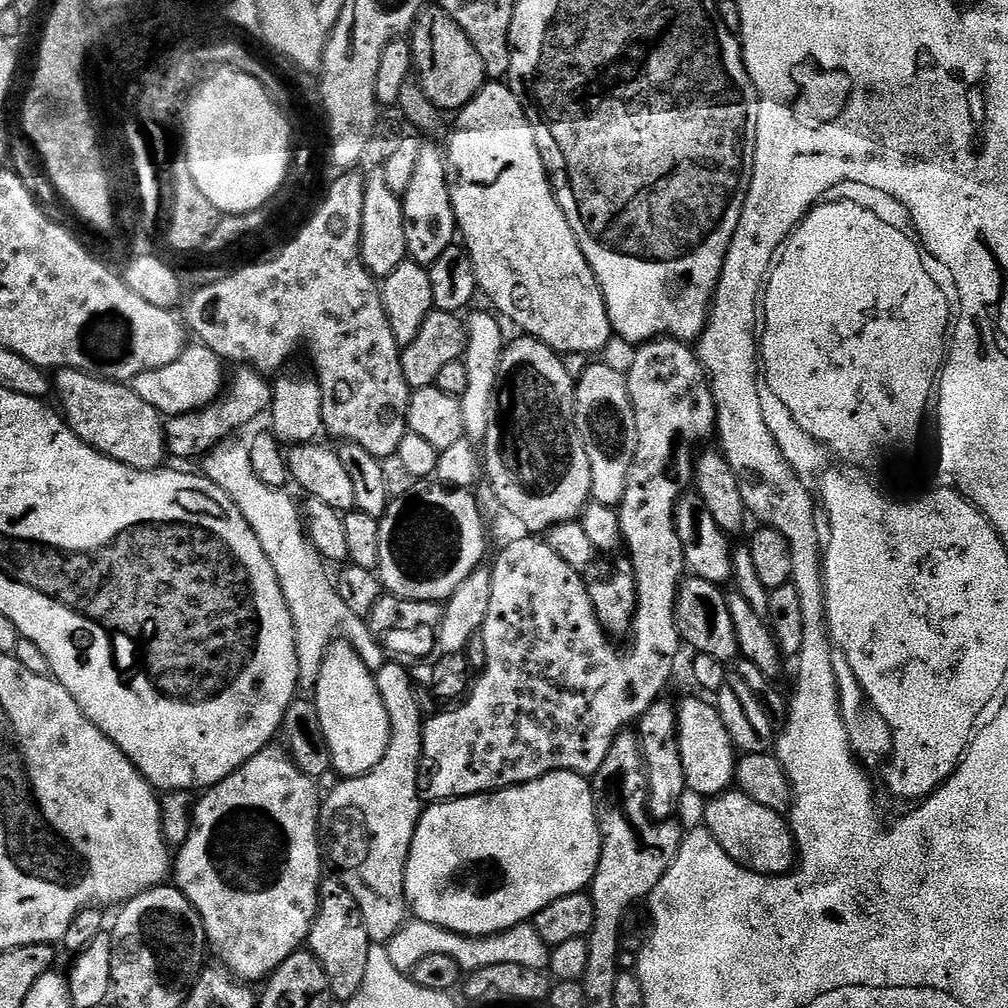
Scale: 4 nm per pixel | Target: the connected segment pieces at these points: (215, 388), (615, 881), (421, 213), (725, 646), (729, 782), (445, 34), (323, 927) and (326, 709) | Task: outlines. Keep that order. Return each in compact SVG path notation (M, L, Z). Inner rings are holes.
M199 342L193 345L193 348L192 345L185 347L184 353L174 362L170 362L170 366L162 366L158 370L146 370L130 382L130 387L138 394L138 398L154 406L157 412L165 417L171 418L187 412L197 412L207 404L213 404L226 387L225 365L220 357L215 356Z
M635 731L619 732L614 738L614 746L610 746L610 754L606 754L602 766L598 766L590 783L594 794L596 821L600 827L600 861L590 885L590 895L594 902L594 926L586 937L590 958L586 962L586 974L582 983L584 986L610 986L616 981L617 960L622 949L620 945L622 918L633 906L651 897L652 891L658 886L666 870L670 870L680 849L680 843L684 841L685 829L679 828L676 822L657 822L649 816L648 774Z
M426 143L421 147L414 166L414 178L410 178L410 186L404 191L402 203L408 259L425 266L438 262L438 257L453 248L458 240L456 215L448 189L446 156L441 149L439 152L434 145Z
M693 576L685 577L676 593L675 618L681 641L687 647L689 645L693 653L708 654L725 664L733 663L739 657L727 595L719 585Z
M699 695L692 696L689 700L679 701L678 711L676 713L676 741L680 747L680 757L682 758L682 770L686 774L688 783L687 791L689 793L697 792L703 798L721 796L733 787L736 778L736 766L738 763L738 749L732 743L730 734L720 717L719 707L707 704Z
M439 6L425 8L422 16L424 21L417 23L410 33L414 72L417 77L420 75L418 87L441 113L459 113L485 85L484 63L478 58L478 50L470 46L470 38L462 34L462 26L445 16Z
M325 879L319 893L320 905L312 922L306 948L322 966L328 979L329 993L335 999L337 996L341 1002L347 1002L360 995L360 987L366 978L370 937L358 910L358 902L354 902L350 890L346 890L346 886L339 879Z
M347 639L333 640L324 655L322 670L316 679L314 703L322 722L323 744L328 747L333 769L337 773L340 771L339 775L344 778L372 772L374 766L382 762L382 754L386 754L392 733L390 718L382 694L378 694L374 673Z

